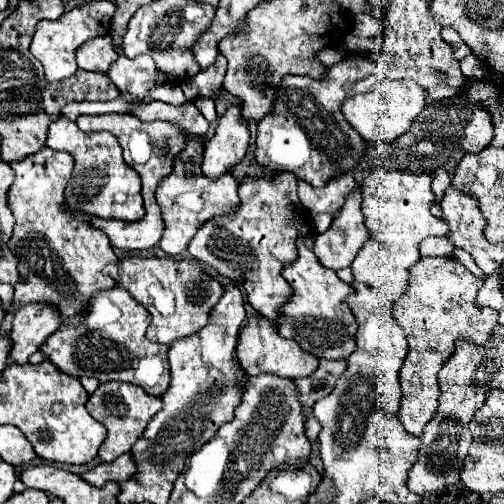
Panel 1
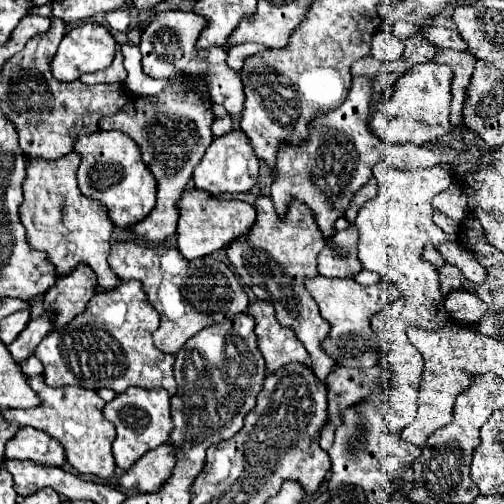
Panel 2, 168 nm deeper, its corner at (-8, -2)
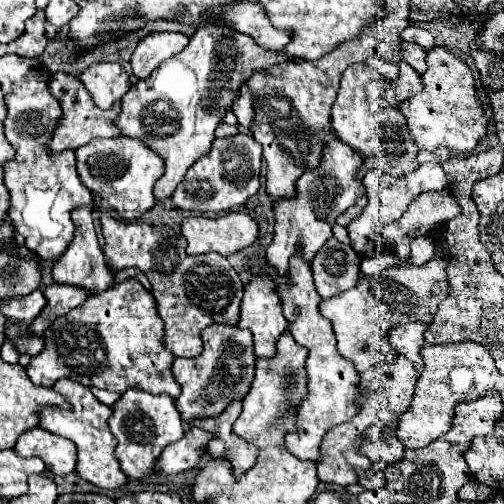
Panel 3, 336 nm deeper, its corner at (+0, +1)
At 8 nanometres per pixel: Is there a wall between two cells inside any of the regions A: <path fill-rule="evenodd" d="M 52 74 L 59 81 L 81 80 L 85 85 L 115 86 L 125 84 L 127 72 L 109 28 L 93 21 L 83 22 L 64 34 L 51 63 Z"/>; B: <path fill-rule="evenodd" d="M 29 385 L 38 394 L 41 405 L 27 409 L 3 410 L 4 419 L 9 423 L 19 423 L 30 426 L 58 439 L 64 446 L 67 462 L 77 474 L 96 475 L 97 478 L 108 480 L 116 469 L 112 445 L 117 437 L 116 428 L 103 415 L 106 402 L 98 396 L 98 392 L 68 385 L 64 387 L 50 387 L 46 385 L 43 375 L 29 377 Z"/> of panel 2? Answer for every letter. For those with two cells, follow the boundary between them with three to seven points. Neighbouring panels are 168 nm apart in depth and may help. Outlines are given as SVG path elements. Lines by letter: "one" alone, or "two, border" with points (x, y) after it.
A: two, border (118, 51), (107, 66), (100, 70), (84, 73), (80, 77), (81, 79)
B: one

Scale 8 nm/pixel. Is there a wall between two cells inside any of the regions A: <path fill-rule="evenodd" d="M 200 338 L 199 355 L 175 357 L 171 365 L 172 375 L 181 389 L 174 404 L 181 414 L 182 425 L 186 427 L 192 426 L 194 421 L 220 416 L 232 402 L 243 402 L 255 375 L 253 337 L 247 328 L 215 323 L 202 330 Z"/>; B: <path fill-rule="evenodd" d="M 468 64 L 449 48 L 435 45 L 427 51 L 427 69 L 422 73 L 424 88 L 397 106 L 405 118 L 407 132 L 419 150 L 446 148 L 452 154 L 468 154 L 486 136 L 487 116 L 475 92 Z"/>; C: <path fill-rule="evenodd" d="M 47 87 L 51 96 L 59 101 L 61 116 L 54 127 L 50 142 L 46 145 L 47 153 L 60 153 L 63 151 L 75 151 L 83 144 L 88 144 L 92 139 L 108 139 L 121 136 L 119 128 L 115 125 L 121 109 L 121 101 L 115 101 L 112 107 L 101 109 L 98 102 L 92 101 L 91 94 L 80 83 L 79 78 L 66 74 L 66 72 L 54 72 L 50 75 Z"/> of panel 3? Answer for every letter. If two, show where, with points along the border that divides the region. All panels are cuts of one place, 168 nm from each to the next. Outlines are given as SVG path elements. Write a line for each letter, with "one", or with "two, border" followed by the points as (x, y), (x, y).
A: one
B: one
C: one

